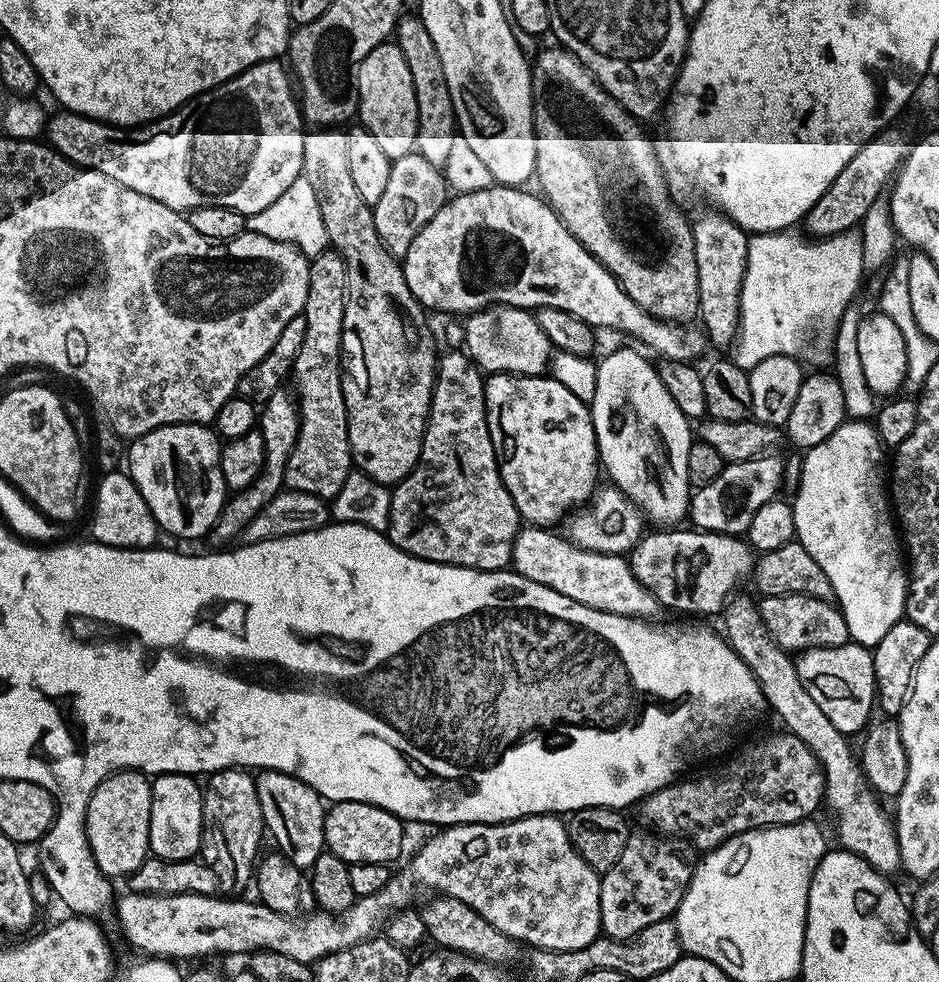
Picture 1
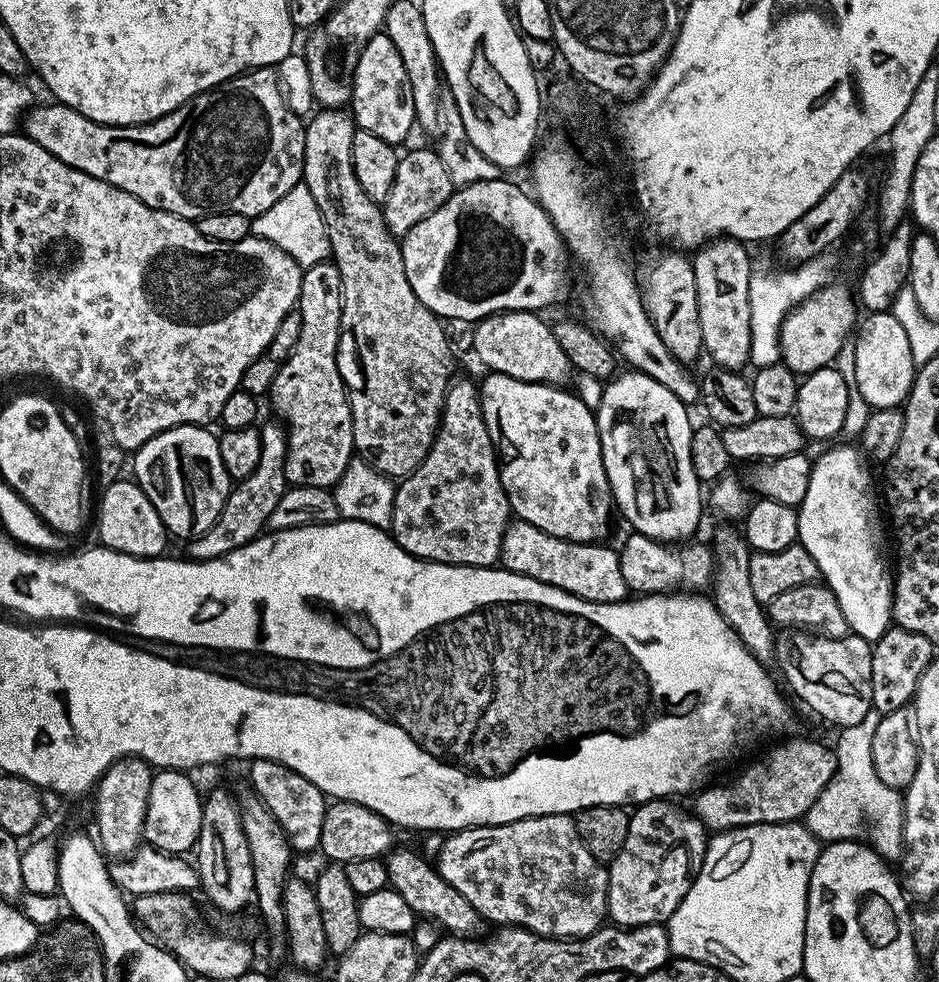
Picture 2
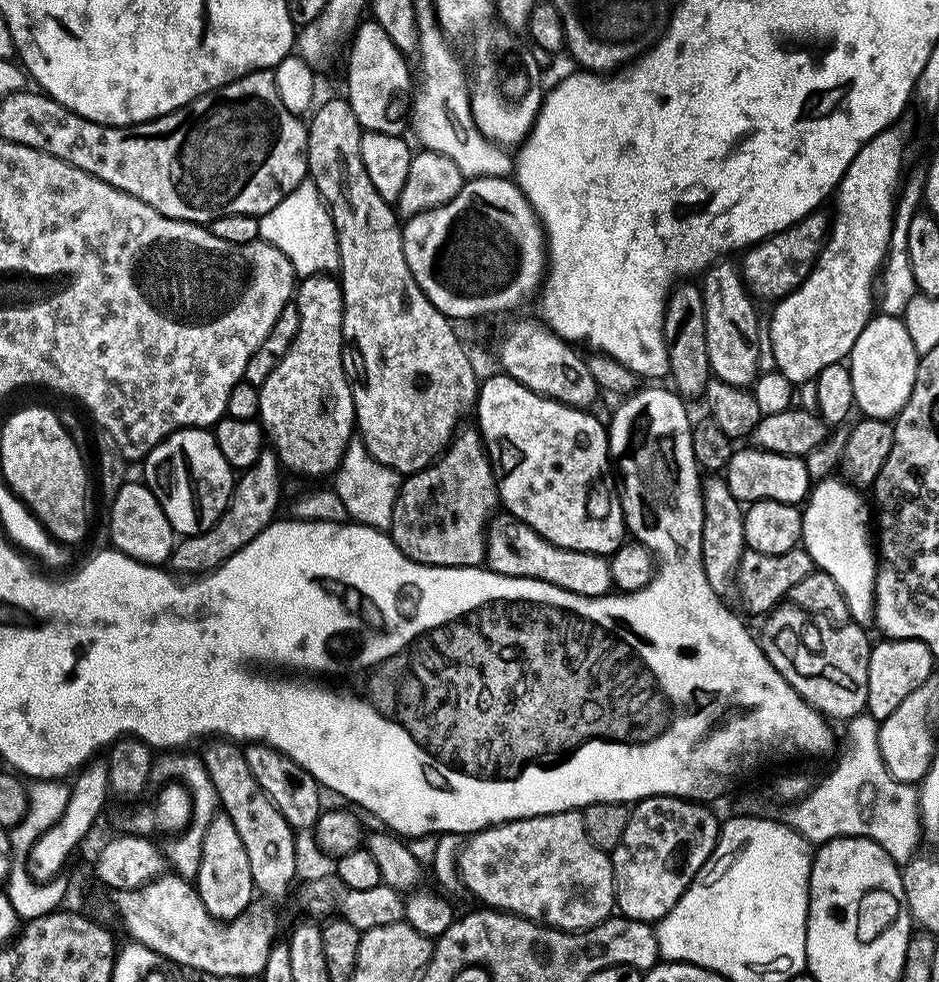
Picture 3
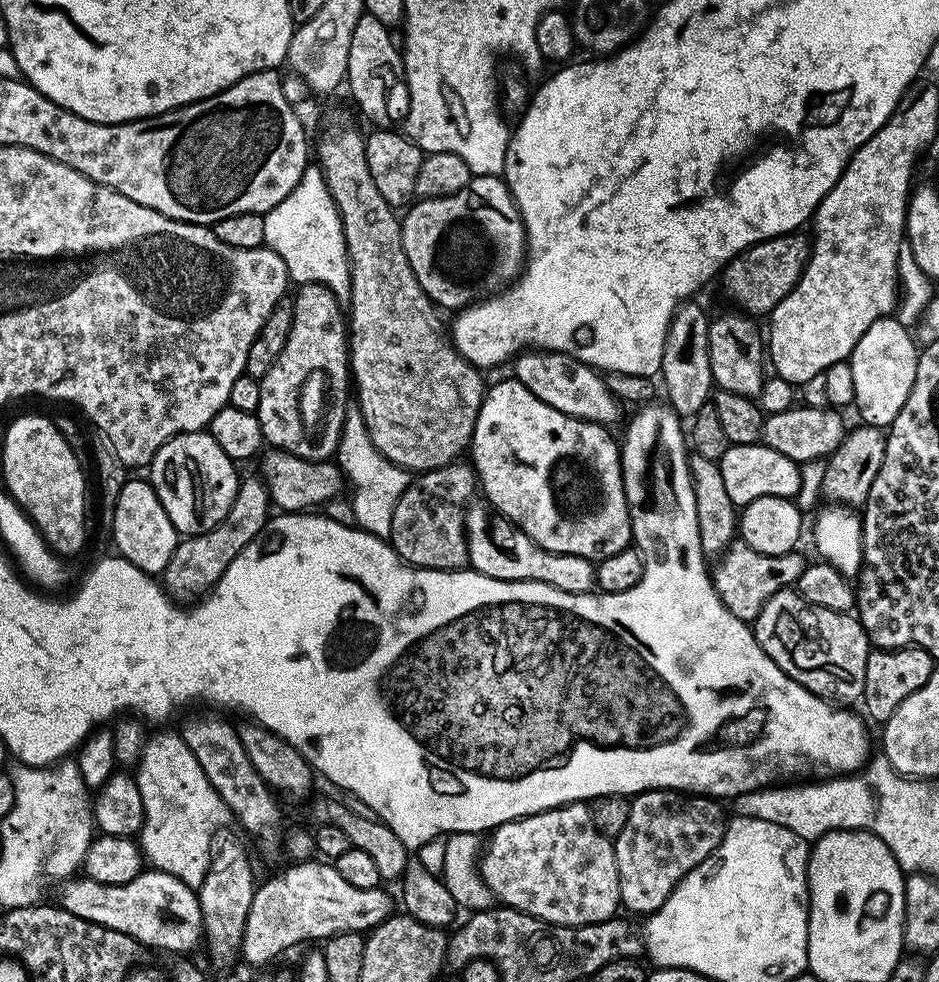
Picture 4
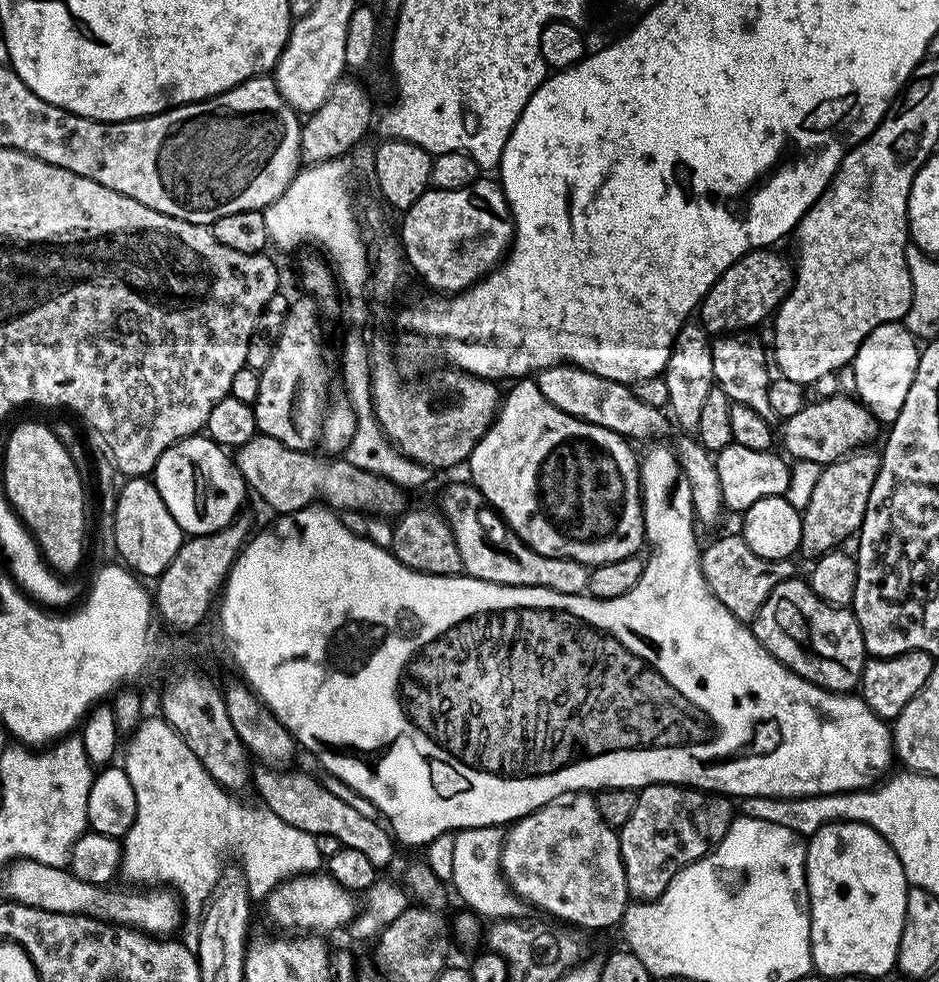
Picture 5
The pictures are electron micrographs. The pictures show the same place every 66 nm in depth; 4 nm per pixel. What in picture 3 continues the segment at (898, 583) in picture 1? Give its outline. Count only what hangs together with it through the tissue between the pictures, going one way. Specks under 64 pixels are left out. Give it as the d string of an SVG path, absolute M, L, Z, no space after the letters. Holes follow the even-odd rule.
M825 478L813 483L802 508L802 547L808 551L813 565L830 574L842 590L848 603L849 617L861 626L873 623L874 582L878 552L874 547L874 532L870 525L874 516L870 504L860 497L861 489L847 479Z

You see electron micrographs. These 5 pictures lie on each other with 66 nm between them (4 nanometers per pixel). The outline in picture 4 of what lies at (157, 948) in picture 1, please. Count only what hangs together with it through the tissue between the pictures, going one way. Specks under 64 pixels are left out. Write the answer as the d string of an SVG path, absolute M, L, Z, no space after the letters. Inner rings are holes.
M577 802L564 804L561 808L547 808L544 812L499 824L491 829L488 838L478 861L478 871L484 885L501 905L516 908L551 924L571 928L613 919L619 913L616 911L621 911L616 845L596 829L591 807L587 803Z

